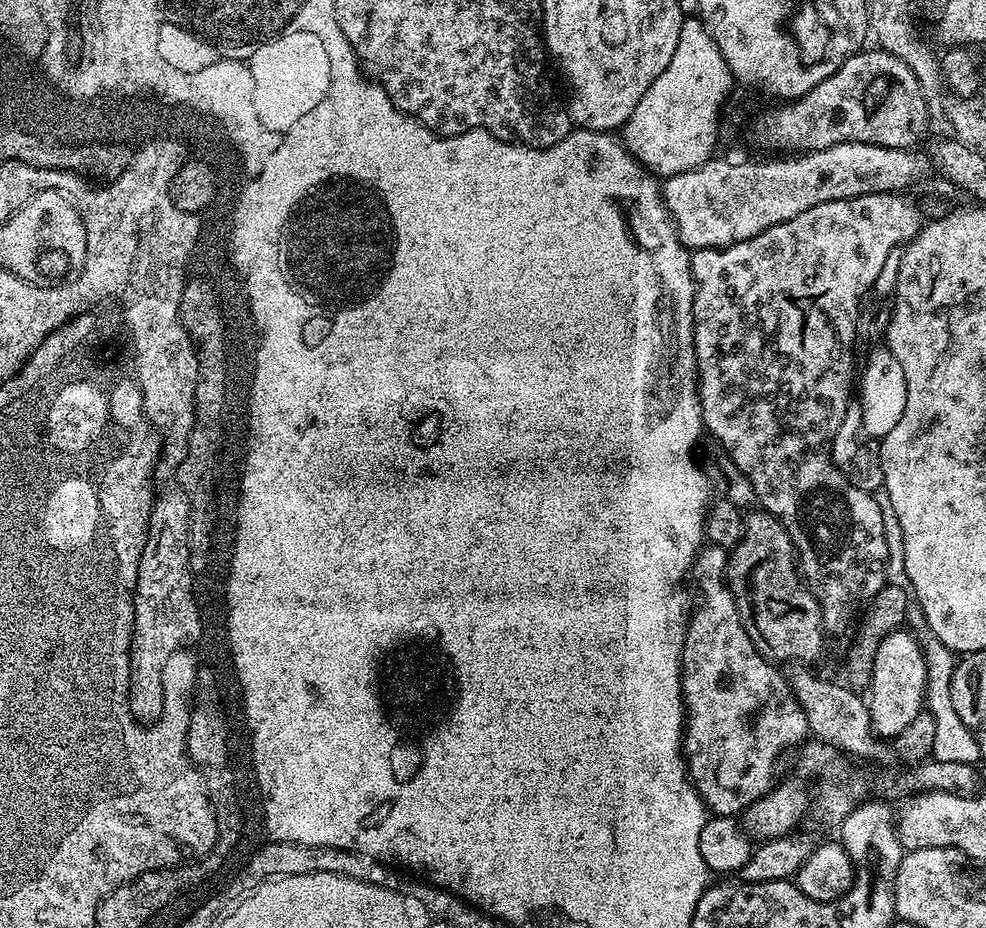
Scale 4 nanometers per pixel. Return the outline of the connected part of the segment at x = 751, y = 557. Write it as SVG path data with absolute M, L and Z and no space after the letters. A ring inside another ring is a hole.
M752 510L745 515L742 538L728 554L727 582L746 634L768 661L809 662L819 658L826 637L824 611L801 577L790 534L769 512Z

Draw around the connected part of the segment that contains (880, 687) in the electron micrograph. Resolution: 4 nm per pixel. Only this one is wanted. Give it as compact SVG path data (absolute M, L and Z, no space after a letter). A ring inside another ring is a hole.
M904 631L891 632L878 646L878 654L874 654L874 666L870 677L872 693L867 693L866 696L872 718L872 729L885 742L895 741L896 737L901 736L925 711L924 695L928 692L928 664L924 661L924 652L920 649L919 642Z

